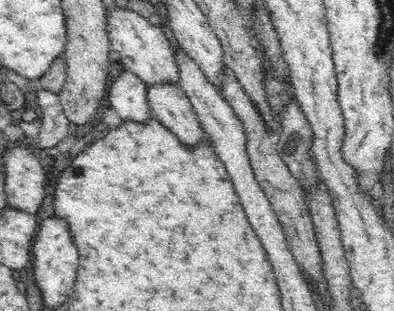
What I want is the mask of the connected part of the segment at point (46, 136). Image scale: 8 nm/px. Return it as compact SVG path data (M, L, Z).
M37 88L36 99L43 115L40 123L40 133L36 142L40 149L51 149L69 135L69 120L63 110L58 93L48 89Z

